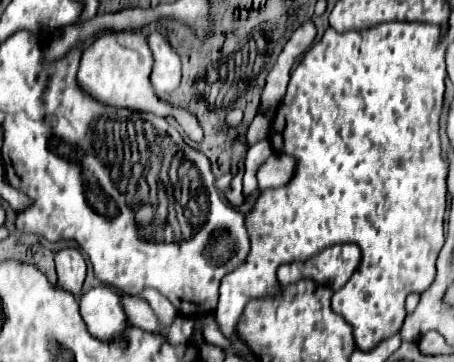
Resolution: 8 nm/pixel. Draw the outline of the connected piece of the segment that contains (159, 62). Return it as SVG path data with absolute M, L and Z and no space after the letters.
M158 32L148 36L148 44L154 54L152 84L156 92L162 96L176 90L180 84L180 56L174 52L170 42Z

